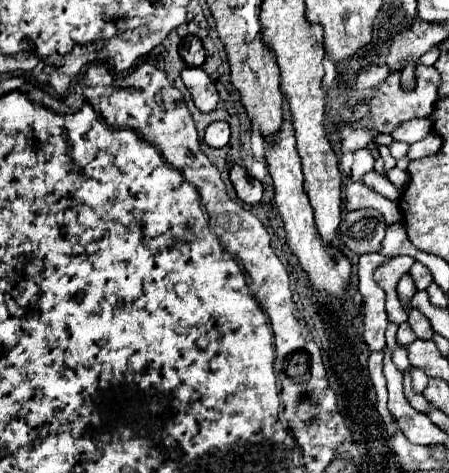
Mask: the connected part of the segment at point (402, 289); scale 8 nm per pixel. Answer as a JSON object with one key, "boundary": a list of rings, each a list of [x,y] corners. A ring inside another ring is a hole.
{"boundary":[[[409,272],[403,274],[401,280],[399,280],[399,284],[397,284],[397,294],[399,294],[399,300],[401,300],[401,304],[403,304],[403,308],[405,308],[407,312],[411,312],[409,298],[411,298],[415,292],[417,292],[415,280],[411,280],[411,274],[409,274]]]}

